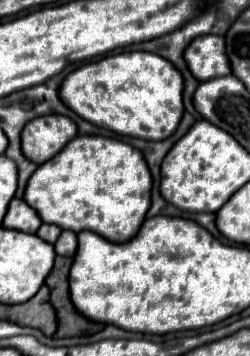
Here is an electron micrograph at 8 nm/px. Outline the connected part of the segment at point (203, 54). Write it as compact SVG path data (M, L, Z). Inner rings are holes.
M202 35L200 39L194 39L184 55L192 75L198 81L232 73L230 59L226 55L226 39L222 35Z

